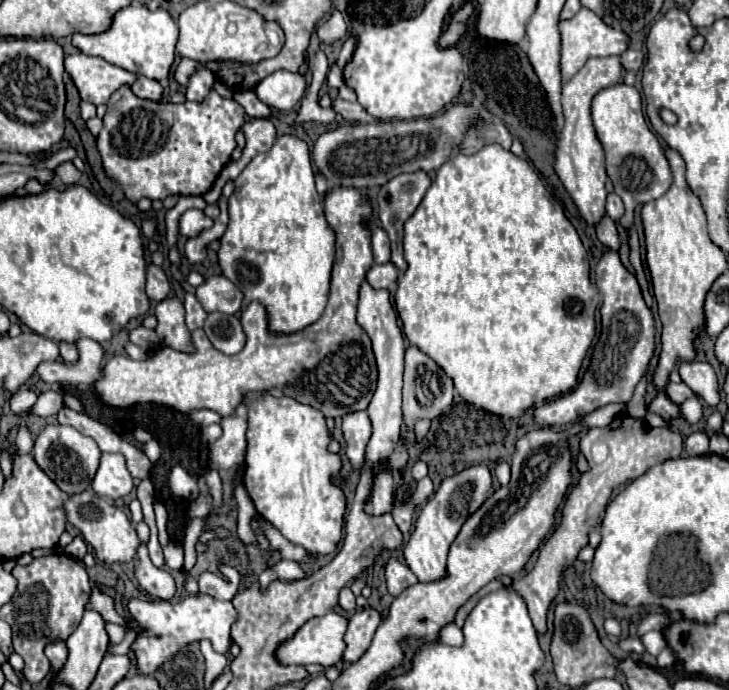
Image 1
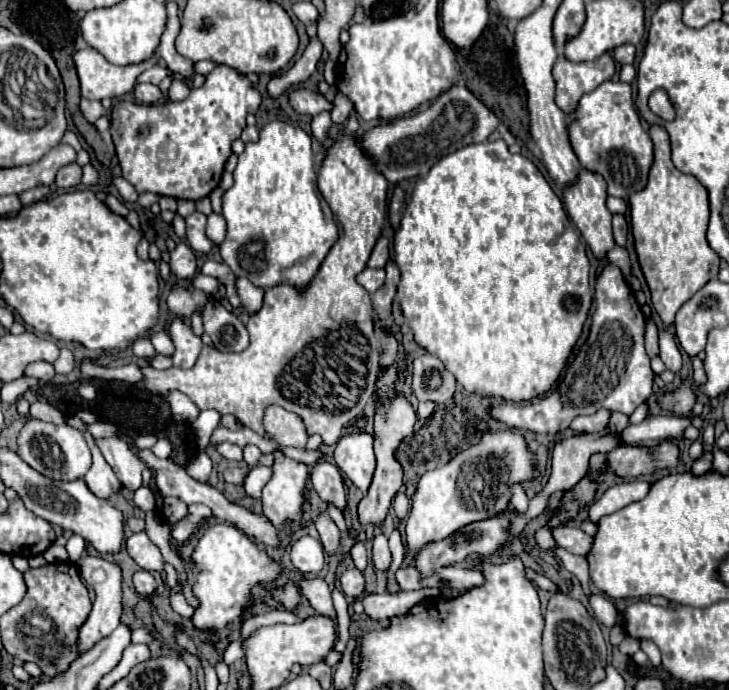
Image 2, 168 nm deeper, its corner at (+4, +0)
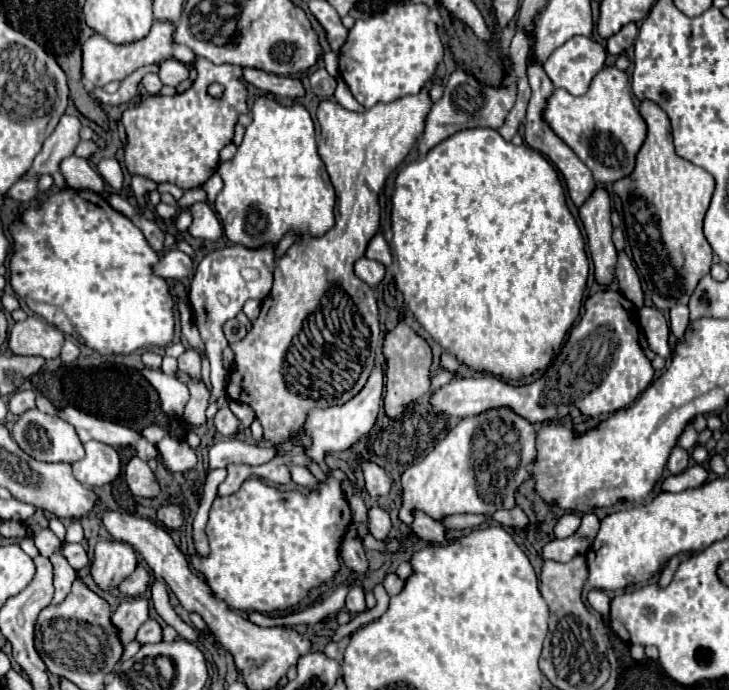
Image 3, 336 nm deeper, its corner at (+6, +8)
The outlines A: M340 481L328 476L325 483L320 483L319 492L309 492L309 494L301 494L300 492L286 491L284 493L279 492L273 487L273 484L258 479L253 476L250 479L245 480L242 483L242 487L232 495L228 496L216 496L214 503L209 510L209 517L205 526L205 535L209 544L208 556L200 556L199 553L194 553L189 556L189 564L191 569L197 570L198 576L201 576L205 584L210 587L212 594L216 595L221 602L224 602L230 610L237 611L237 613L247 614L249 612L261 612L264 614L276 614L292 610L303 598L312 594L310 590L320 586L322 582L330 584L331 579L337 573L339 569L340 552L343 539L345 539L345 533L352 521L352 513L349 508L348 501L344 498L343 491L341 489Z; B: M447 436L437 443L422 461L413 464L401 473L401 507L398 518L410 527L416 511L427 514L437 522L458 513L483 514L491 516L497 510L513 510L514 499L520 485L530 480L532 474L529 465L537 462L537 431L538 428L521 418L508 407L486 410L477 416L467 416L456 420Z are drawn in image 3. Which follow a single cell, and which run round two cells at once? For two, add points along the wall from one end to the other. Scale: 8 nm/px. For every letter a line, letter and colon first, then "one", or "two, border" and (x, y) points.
A: one
B: one

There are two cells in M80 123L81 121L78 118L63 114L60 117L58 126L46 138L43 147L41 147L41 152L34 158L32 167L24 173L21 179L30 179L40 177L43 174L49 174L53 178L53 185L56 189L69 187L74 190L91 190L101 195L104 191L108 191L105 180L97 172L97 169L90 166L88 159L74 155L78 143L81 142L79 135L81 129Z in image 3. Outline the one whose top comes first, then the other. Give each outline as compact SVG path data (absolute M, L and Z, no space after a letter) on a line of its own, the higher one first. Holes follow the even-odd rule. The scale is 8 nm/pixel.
M63 114L58 126L48 135L41 152L34 158L32 167L27 170L21 179L40 177L49 174L53 178L56 189L67 187L62 177L60 166L64 158L74 155L78 143L81 142L81 121L74 116Z
M68 156L62 160L60 171L65 184L74 190L91 190L97 194L103 194L108 191L97 169L90 166L88 159L79 156Z

